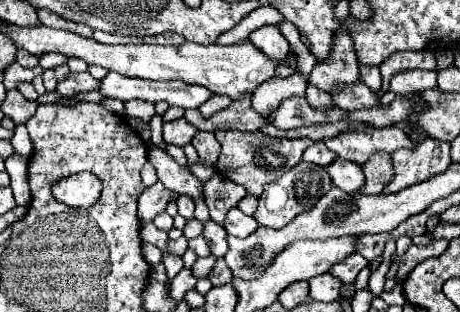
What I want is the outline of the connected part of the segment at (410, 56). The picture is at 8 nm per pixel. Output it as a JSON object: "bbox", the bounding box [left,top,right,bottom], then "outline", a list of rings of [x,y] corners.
{"bbox":[380,49,436,91],"outline":[[[428,49],[426,51],[402,51],[402,53],[390,55],[390,59],[386,59],[386,63],[380,65],[382,91],[390,89],[390,79],[398,71],[408,71],[408,69],[436,71],[436,55],[434,55],[434,51],[428,51]]]}

